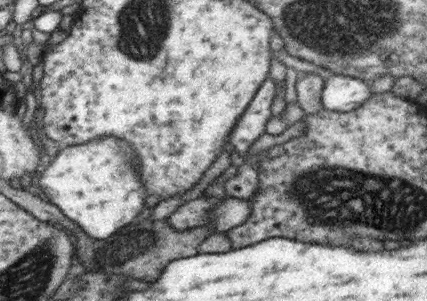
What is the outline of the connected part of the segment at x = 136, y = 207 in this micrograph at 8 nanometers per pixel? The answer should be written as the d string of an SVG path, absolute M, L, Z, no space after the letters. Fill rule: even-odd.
M117 137L63 147L41 173L39 187L91 239L107 239L128 226L143 209L145 199L145 191L131 165L129 147L125 141L117 141Z

